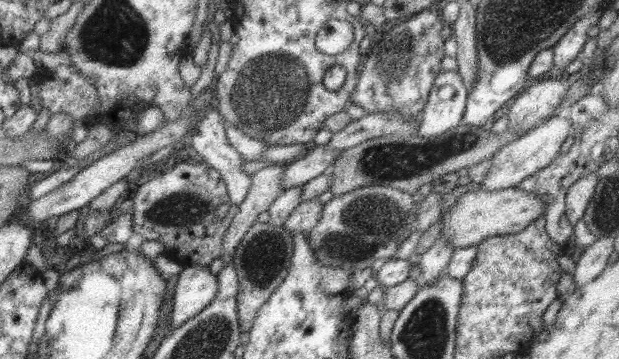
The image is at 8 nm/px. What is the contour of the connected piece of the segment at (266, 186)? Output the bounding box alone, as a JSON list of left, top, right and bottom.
[219,163,285,266]

